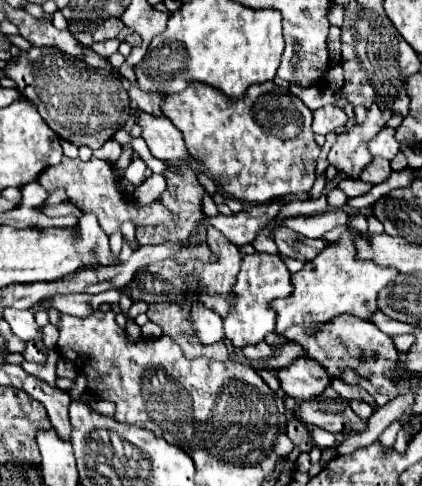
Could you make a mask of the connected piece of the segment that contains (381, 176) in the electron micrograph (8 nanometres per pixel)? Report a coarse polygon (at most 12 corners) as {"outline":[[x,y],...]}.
{"outline":[[372,159],[362,171],[362,181],[384,183],[390,177],[390,161]]}

